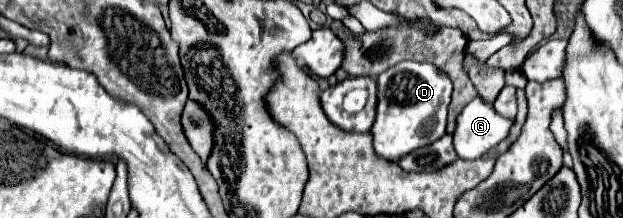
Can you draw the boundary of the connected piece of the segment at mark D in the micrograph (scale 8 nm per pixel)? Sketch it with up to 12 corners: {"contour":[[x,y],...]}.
{"contour":[[430,62],[378,76],[370,130],[398,162],[446,134],[452,84]]}

